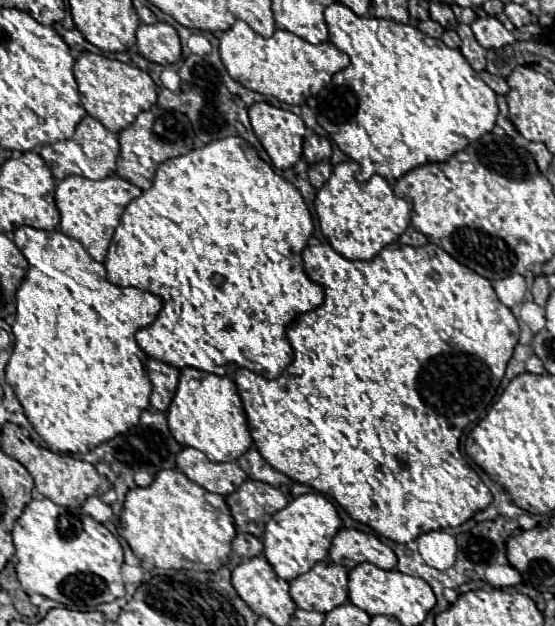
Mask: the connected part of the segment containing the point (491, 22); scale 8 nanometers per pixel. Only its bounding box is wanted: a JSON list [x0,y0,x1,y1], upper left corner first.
[470,16,516,48]

